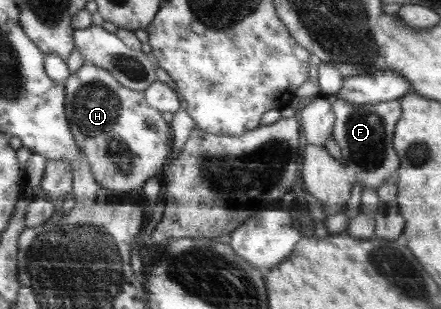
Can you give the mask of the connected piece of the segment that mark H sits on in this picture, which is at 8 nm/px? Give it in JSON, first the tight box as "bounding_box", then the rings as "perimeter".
{"bounding_box":[65,63,171,193],"perimeter":[[[84,63],[74,74],[70,74],[66,82],[65,109],[66,118],[70,125],[71,135],[80,152],[86,154],[96,183],[110,193],[112,192],[141,192],[147,180],[161,176],[168,165],[171,153],[168,139],[170,124],[162,117],[158,109],[149,107],[144,100],[144,91],[132,91],[120,85],[106,69]]]}

